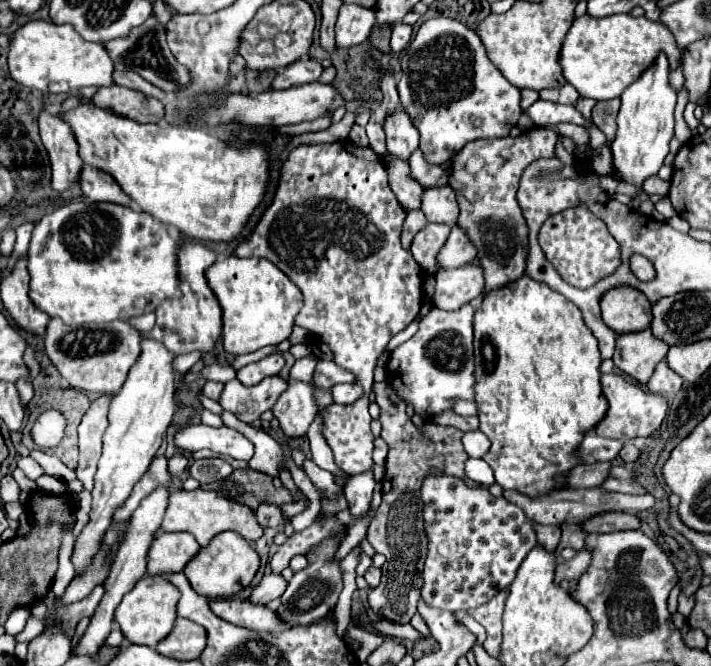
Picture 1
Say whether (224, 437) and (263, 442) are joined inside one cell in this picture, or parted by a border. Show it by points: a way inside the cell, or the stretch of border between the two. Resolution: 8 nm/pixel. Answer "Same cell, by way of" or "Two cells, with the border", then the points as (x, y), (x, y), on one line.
Two cells, with the border (224, 426), (230, 427), (231, 429), (236, 429), (236, 431), (242, 433), (253, 444), (254, 455), (249, 462)

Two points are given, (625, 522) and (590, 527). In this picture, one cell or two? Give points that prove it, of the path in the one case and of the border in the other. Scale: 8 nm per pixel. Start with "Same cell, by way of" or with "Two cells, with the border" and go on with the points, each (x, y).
Same cell, by way of (599, 521)

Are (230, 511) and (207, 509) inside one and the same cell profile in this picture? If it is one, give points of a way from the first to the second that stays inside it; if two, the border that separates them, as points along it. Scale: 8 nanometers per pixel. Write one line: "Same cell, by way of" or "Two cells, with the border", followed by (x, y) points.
Same cell, by way of (219, 507)

